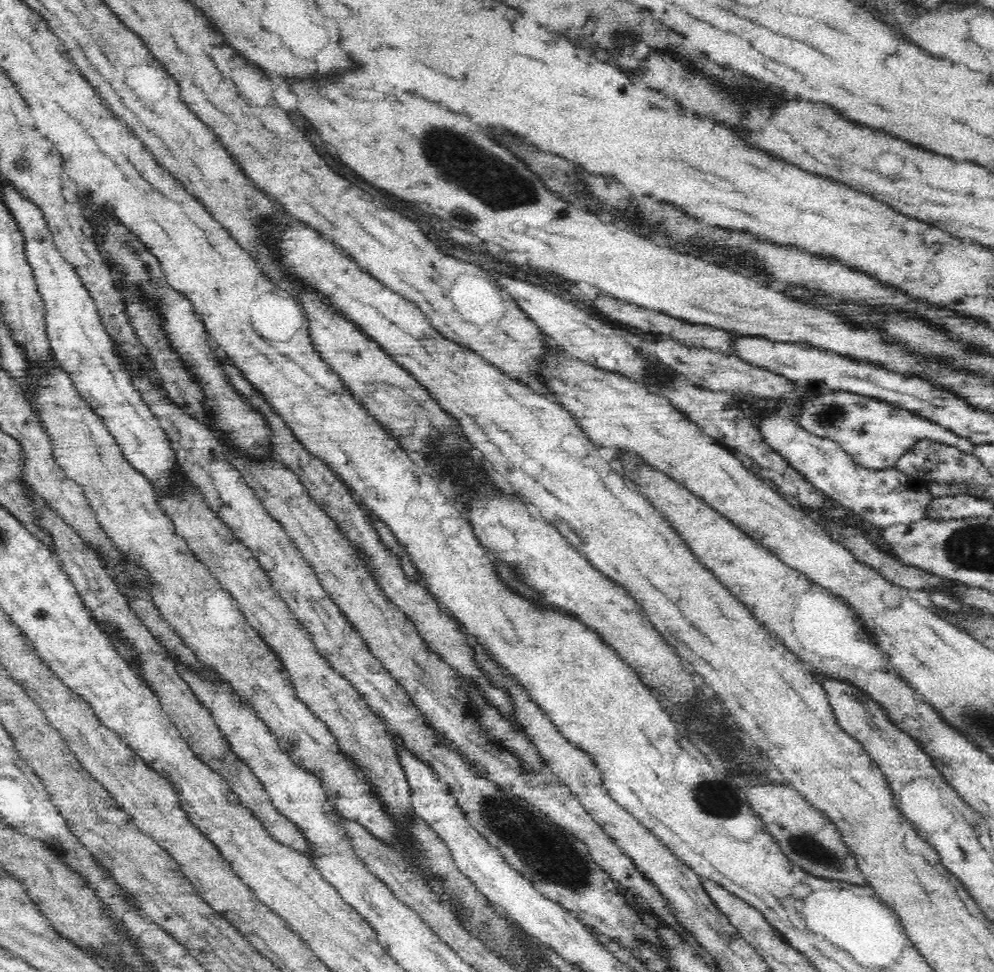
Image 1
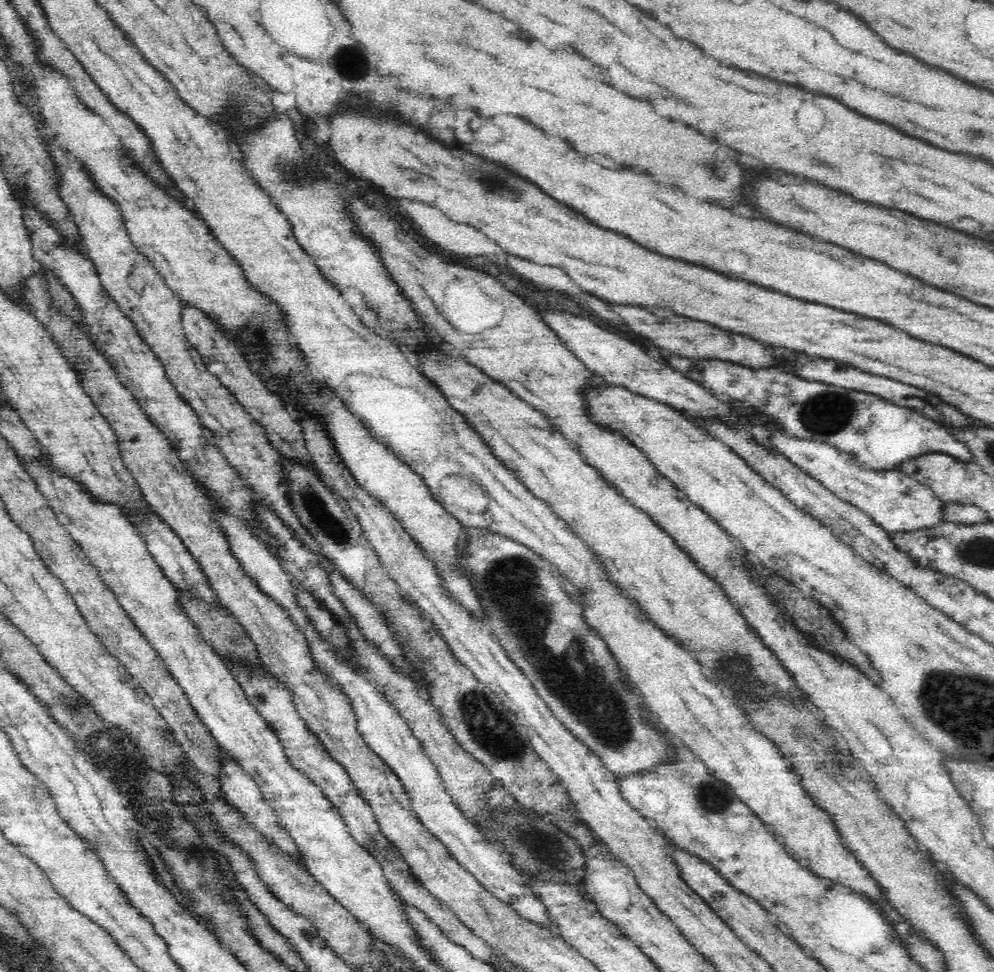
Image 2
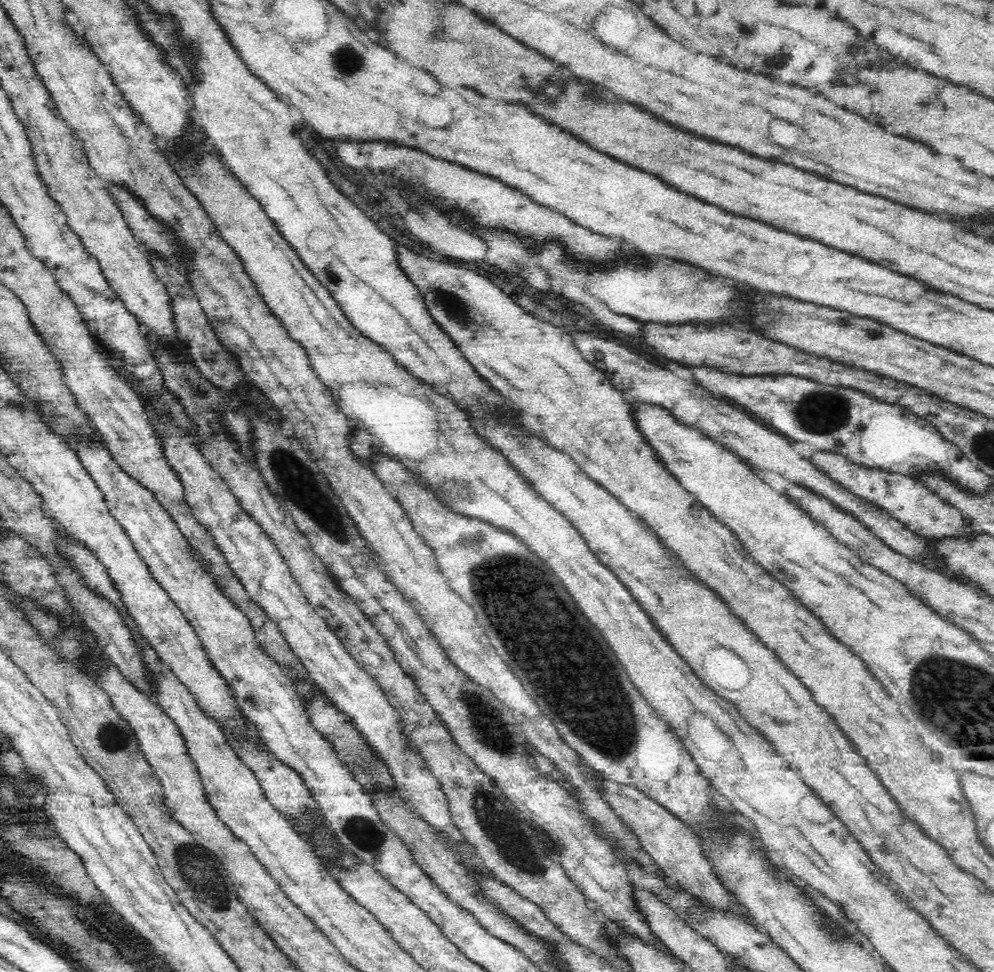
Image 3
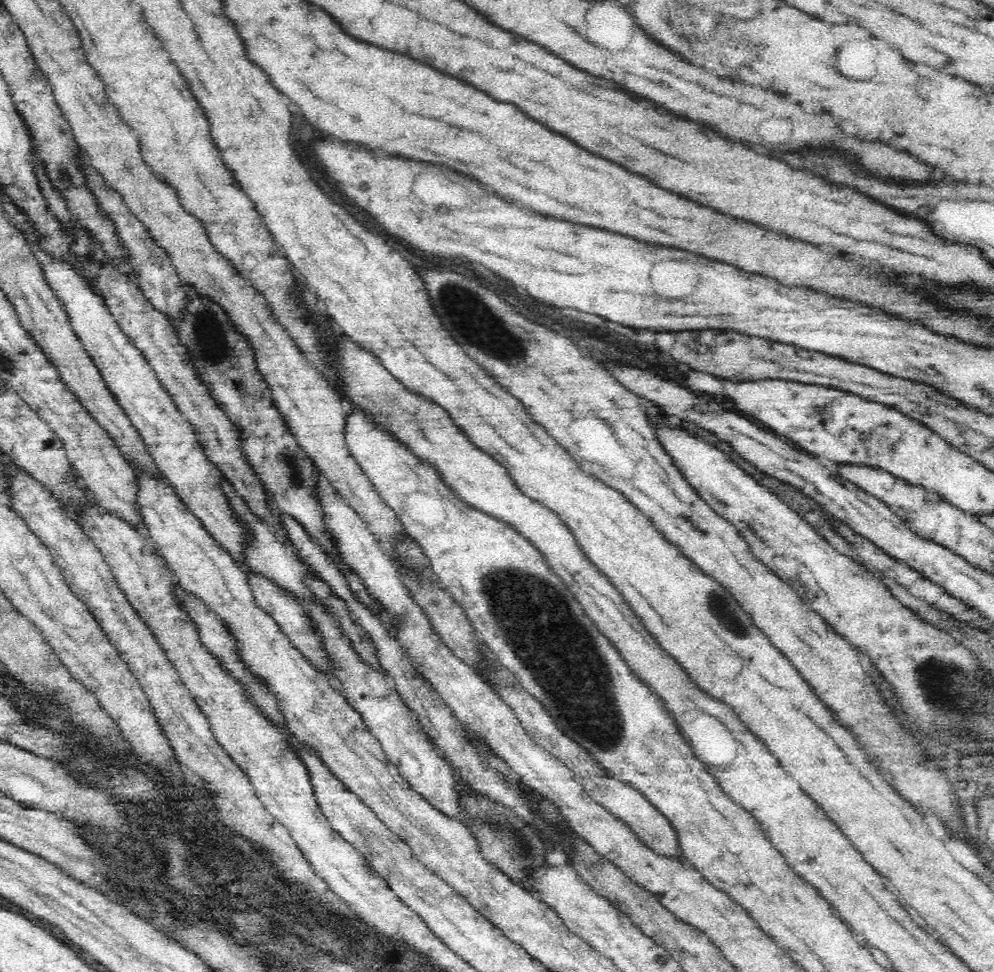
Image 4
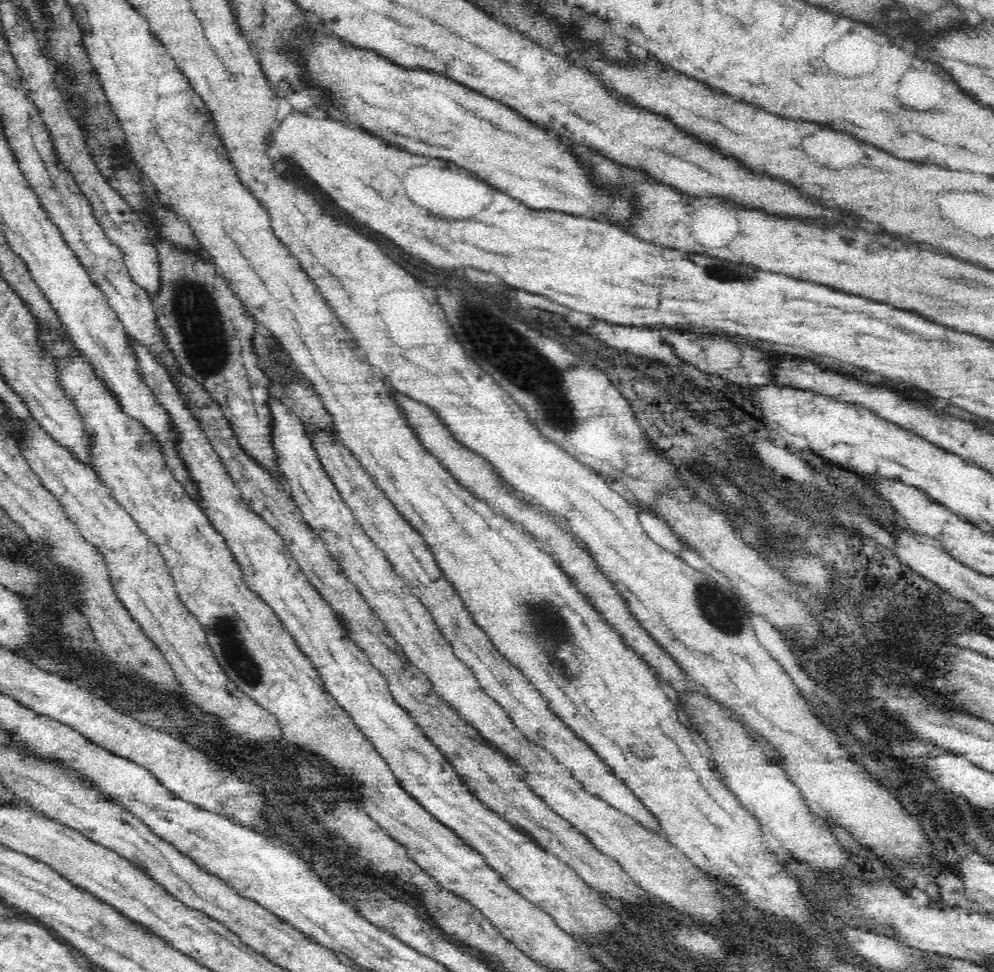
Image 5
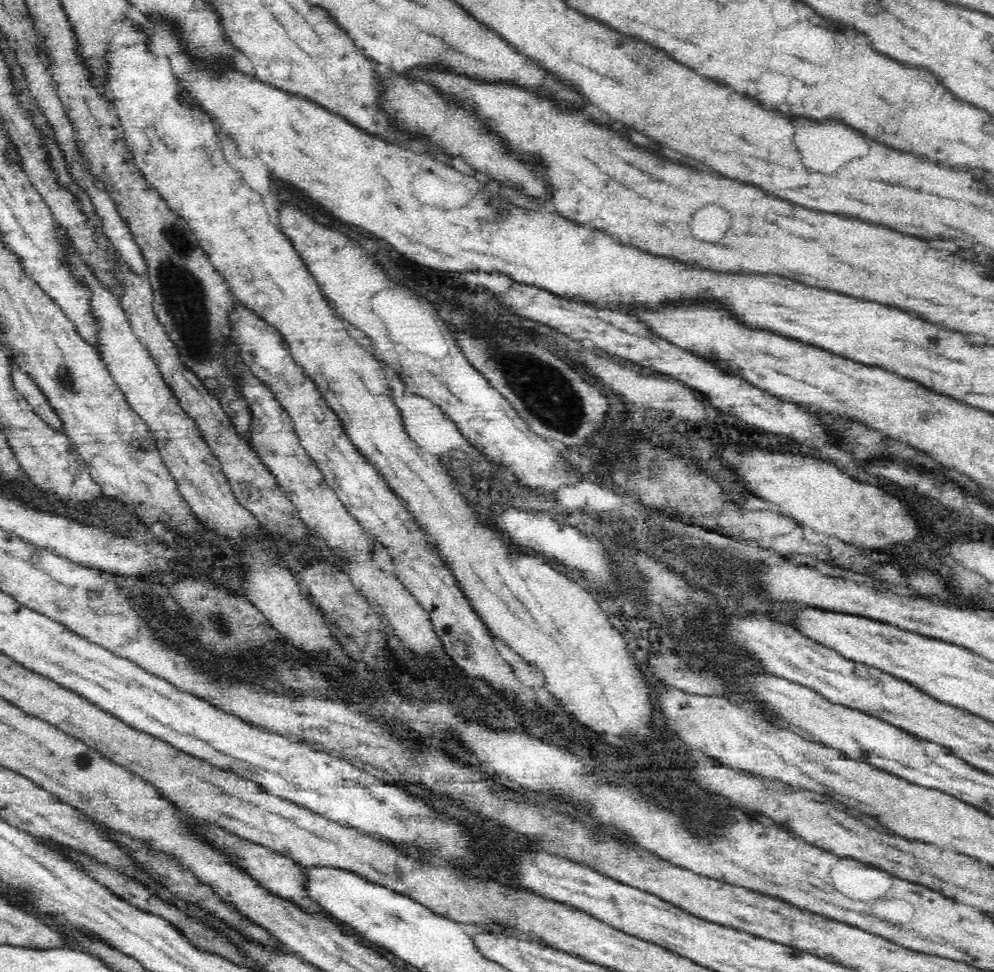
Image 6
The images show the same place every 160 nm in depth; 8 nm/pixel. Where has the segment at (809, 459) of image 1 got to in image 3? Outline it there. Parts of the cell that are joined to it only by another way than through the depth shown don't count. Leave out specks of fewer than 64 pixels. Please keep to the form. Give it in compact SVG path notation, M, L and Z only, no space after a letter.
M824 450L814 452L810 463L837 486L845 488L849 494L853 494L863 502L879 508L889 518L895 519L908 531L924 539L932 540L952 535L968 535L968 537L977 535L970 529L971 522L964 519L957 508L942 500L916 477L858 466L844 454Z

